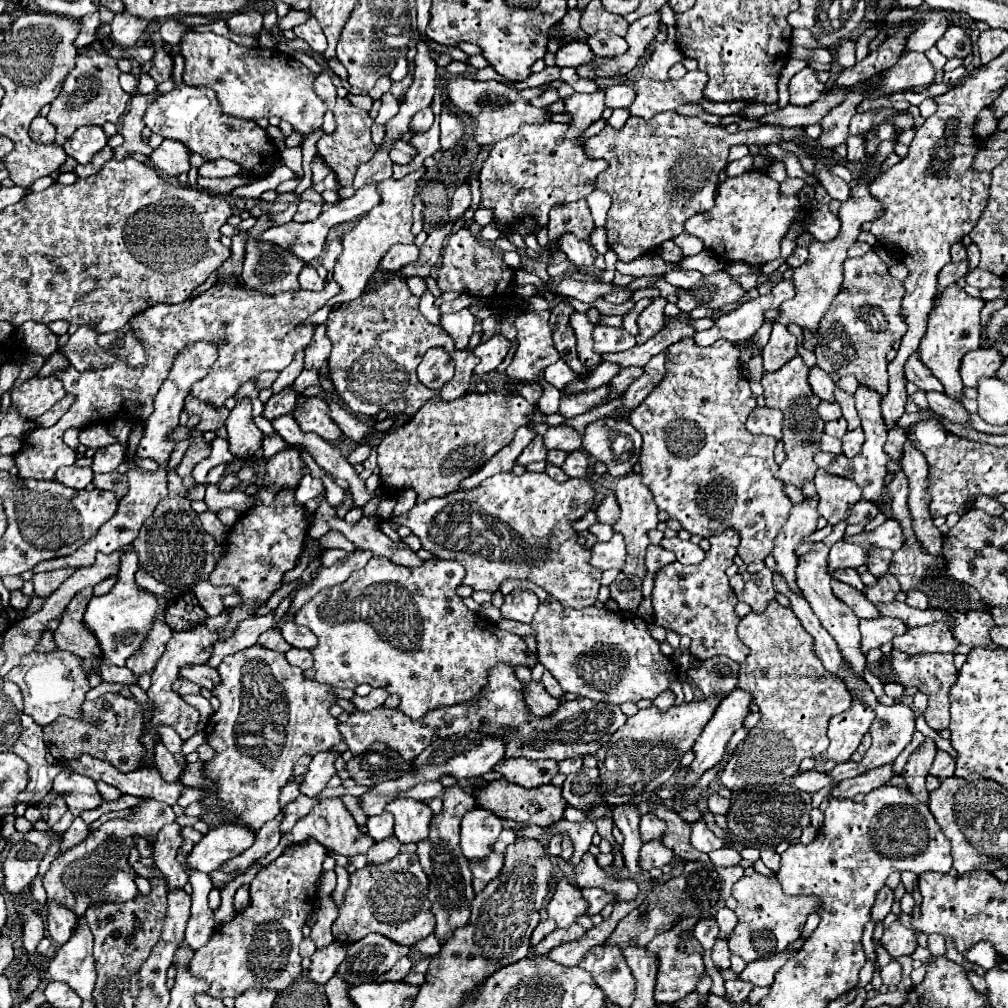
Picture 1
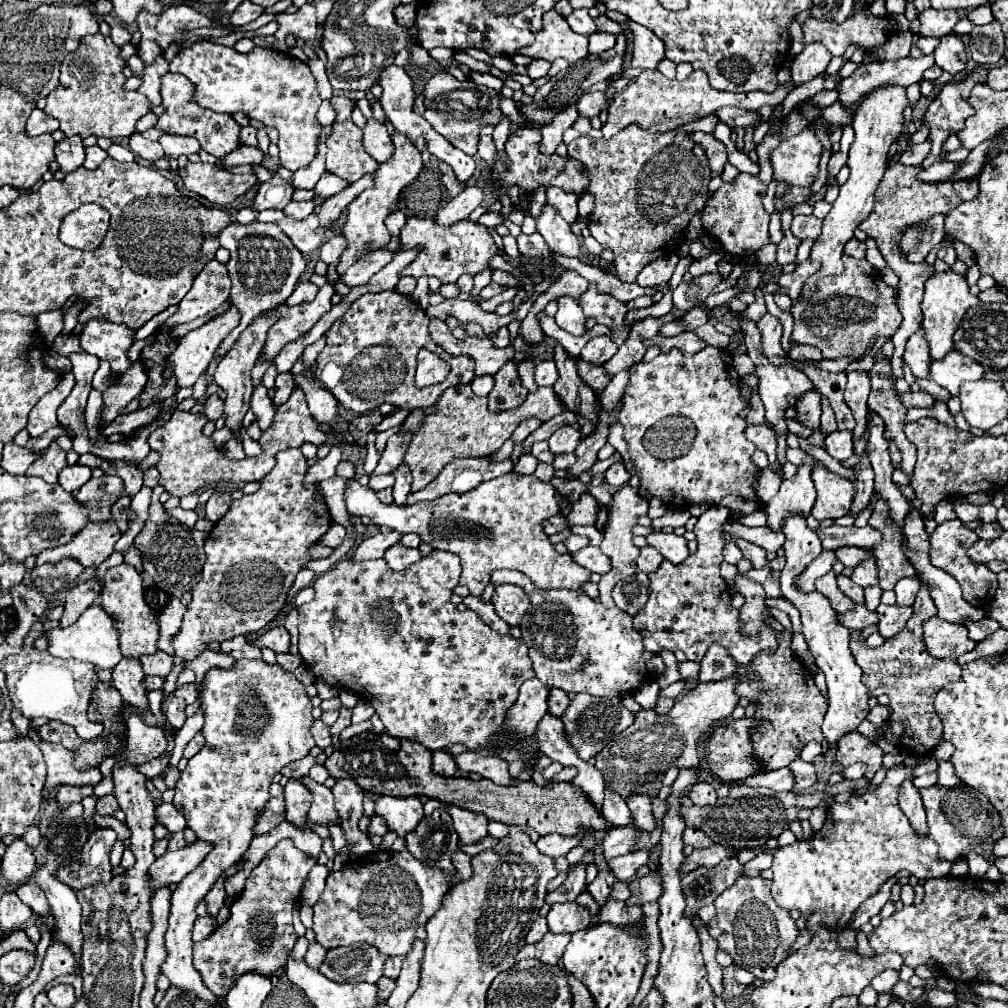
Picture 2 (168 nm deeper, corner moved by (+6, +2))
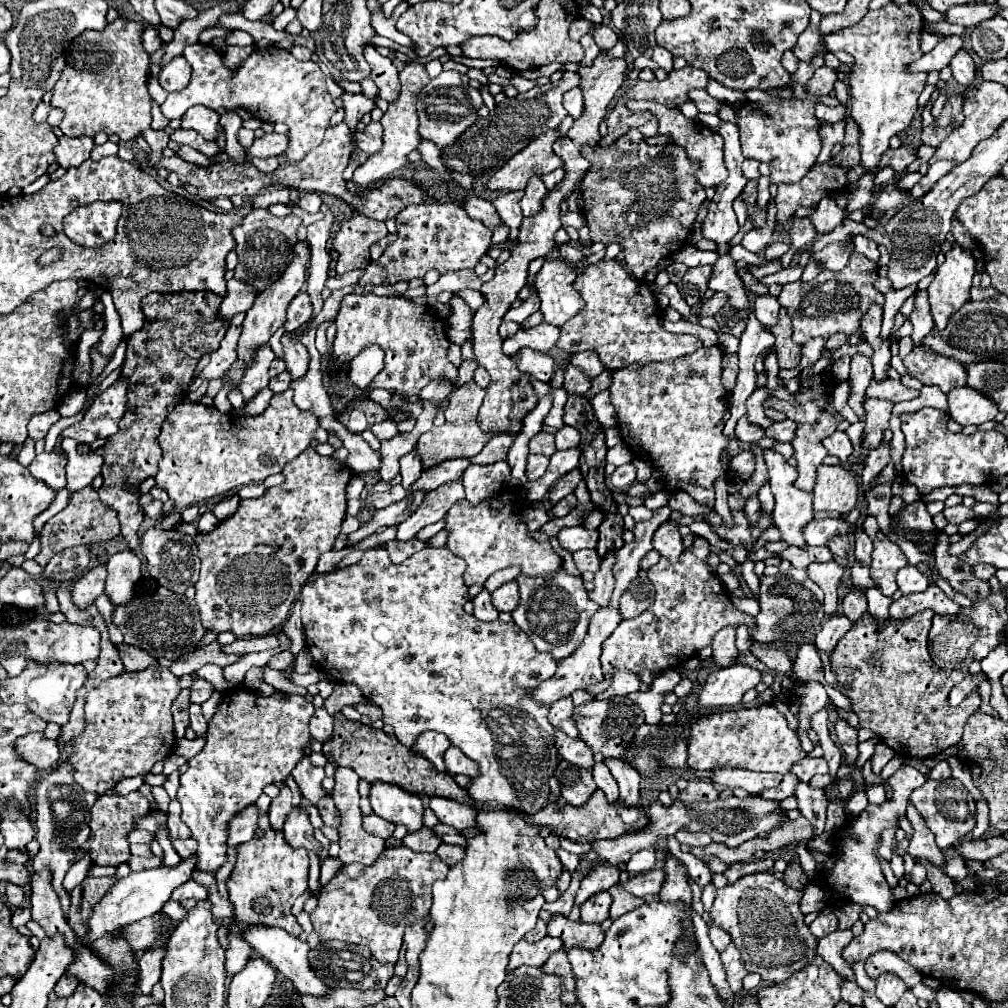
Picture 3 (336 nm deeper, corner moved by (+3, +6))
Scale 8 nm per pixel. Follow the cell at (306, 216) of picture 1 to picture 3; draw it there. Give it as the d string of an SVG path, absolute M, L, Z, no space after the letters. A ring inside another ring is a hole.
M303 194L301 200L299 200L299 206L309 212L309 214L315 214L319 212L319 206L321 206L321 198L317 194Z

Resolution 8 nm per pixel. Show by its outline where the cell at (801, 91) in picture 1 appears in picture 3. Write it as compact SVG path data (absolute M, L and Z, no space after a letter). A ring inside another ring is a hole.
M815 10L811 12L811 20L809 20L809 26L805 28L805 32L799 36L793 52L799 60L803 62L809 62L813 60L821 50L823 50L823 42L821 42L821 30L819 30L819 20L821 20L821 14L817 14Z

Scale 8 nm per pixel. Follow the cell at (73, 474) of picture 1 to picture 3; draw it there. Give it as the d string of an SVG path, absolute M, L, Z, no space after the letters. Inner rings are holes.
M65 442L63 448L69 454L67 462L67 490L77 492L93 482L93 478L101 472L103 458L89 452L89 454L79 454L75 450L75 442Z

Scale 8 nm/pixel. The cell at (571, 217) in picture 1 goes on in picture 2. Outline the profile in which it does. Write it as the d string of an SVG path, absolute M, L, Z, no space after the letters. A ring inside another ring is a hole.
M550 186L546 190L546 198L548 198L548 204L554 206L568 224L574 224L574 220L578 216L578 204L576 204L578 196L574 192L566 192L556 186Z

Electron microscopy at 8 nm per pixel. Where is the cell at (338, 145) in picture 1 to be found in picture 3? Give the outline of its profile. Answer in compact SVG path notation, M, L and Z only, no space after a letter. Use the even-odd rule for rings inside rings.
M347 92L341 96L341 100L343 100L343 108L345 108L345 120L343 122L355 134L357 132L357 124L363 118L363 114L373 110L373 100L363 96L363 94L347 94Z

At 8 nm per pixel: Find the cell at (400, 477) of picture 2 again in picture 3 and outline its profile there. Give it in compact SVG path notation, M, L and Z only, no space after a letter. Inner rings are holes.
M413 450L401 458L401 478L403 478L401 486L409 490L419 480L419 476L421 476L421 462L417 452Z

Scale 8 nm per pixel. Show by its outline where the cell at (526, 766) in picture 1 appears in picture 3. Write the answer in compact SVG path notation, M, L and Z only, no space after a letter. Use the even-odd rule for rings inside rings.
M451 746L445 752L445 764L447 764L447 772L449 774L467 774L471 778L477 776L477 762L473 762L471 758L467 758L461 750L457 750L455 746Z

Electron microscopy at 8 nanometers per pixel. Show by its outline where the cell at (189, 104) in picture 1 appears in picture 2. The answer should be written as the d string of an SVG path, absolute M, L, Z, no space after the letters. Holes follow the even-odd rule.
M164 74L162 76L162 106L164 106L164 114L158 118L156 128L160 128L166 134L180 134L180 136L194 136L202 150L206 150L208 154L216 156L216 158L224 158L226 154L230 154L232 150L236 150L240 146L238 142L238 130L240 126L234 122L234 118L230 114L216 114L212 110L200 108L198 104L194 104L190 98L194 96L192 84L180 76L180 74Z

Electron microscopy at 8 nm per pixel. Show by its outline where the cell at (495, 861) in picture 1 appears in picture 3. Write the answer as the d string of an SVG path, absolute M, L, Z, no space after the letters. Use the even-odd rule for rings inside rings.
M441 844L437 850L437 856L447 864L447 866L455 866L457 862L461 862L461 858L465 858L465 850L461 846L453 846L453 844Z

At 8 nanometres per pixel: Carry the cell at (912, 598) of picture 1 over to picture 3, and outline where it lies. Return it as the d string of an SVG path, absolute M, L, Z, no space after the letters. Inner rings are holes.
M905 566L897 572L897 586L899 586L901 594L907 596L907 594L913 594L913 592L927 590L929 582L915 566Z

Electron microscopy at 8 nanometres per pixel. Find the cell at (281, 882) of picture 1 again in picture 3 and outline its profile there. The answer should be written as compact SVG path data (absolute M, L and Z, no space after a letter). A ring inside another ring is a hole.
M267 830L263 836L257 834L251 842L237 846L237 864L233 868L231 878L227 880L229 900L233 904L233 926L229 930L229 948L225 950L225 974L235 976L241 968L251 960L255 950L241 938L241 934L249 926L271 926L281 928L292 936L299 936L303 930L295 916L291 914L291 906L297 896L301 896L307 886L309 874L309 856L307 850L293 850L283 838L283 832Z

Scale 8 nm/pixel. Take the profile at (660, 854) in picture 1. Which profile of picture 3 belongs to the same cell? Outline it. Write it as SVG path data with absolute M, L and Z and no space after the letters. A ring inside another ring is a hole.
M599 862L595 866L595 870L591 870L583 880L581 880L581 888L577 890L575 896L575 904L583 904L587 898L591 898L595 892L601 890L609 890L613 884L619 882L619 868L617 866L605 866L603 862Z

